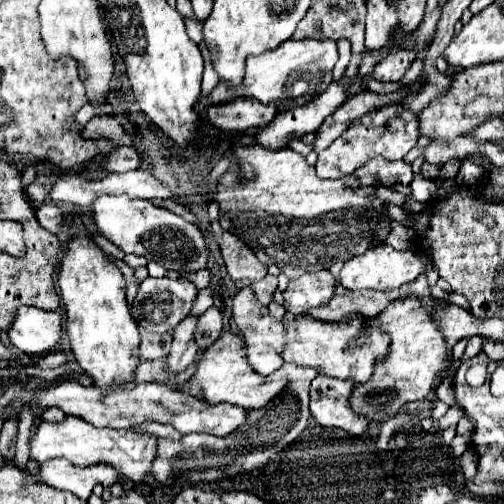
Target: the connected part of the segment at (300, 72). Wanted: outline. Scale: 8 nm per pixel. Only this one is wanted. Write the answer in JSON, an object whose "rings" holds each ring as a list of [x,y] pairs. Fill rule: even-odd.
{"rings":[[[310,37],[300,41],[290,39],[282,43],[276,51],[250,57],[244,81],[234,89],[226,87],[226,83],[220,81],[218,87],[210,93],[210,97],[198,103],[198,111],[202,111],[206,105],[222,103],[224,99],[232,99],[238,95],[242,97],[250,95],[262,103],[278,103],[282,109],[304,105],[316,97],[318,89],[322,93],[332,83],[332,69],[336,61],[338,61],[338,47],[336,47],[336,41],[332,39],[310,39]]]}

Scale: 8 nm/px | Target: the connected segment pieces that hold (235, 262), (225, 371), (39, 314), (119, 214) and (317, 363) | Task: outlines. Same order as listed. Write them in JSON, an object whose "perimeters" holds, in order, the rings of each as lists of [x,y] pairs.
{"perimeters":[[[[218,221],[212,223],[212,231],[214,235],[218,235],[220,251],[222,251],[222,257],[224,257],[224,263],[232,281],[240,281],[240,279],[258,281],[268,273],[266,265],[260,263],[258,257],[238,237],[224,231]]],[[[212,347],[204,353],[202,361],[196,367],[194,377],[190,379],[190,383],[200,385],[204,391],[204,401],[210,405],[216,403],[232,403],[232,405],[240,405],[246,409],[262,409],[264,405],[268,405],[272,399],[276,399],[284,389],[286,389],[286,379],[280,381],[270,381],[264,375],[258,375],[250,361],[248,361],[248,353],[246,351],[228,351],[228,349],[220,349],[220,347]]],[[[22,305],[8,337],[14,347],[26,355],[46,355],[58,349],[62,341],[62,317],[56,311],[44,311]]],[[[102,195],[94,201],[94,221],[100,233],[108,237],[112,243],[116,243],[124,253],[142,255],[148,261],[160,263],[166,271],[176,273],[196,273],[200,269],[206,269],[210,249],[204,241],[202,231],[164,207],[156,207],[150,201],[132,201],[126,199],[126,195]]],[[[350,313],[340,321],[320,321],[306,315],[300,321],[286,321],[288,335],[286,335],[286,349],[284,361],[312,367],[322,375],[330,375],[336,379],[350,379],[354,383],[366,383],[374,375],[376,361],[384,359],[390,347],[390,335],[380,329],[366,327],[368,317]]]]}

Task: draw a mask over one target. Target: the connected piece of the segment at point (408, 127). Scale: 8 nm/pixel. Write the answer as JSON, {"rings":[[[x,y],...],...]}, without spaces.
{"rings":[[[384,105],[380,109],[370,111],[370,115],[356,119],[326,151],[322,151],[316,161],[316,173],[318,177],[340,179],[354,173],[374,155],[382,155],[388,161],[398,161],[416,145],[418,137],[420,137],[418,123],[412,111],[400,105]]]}

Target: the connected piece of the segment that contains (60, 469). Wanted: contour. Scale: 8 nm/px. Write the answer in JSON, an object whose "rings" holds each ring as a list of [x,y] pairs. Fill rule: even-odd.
{"rings":[[[50,459],[40,465],[40,471],[32,475],[36,483],[44,483],[52,489],[62,489],[78,495],[80,499],[88,499],[92,493],[92,487],[96,483],[102,483],[104,487],[110,487],[116,483],[118,473],[110,471],[110,467],[76,467],[66,459]]]}

